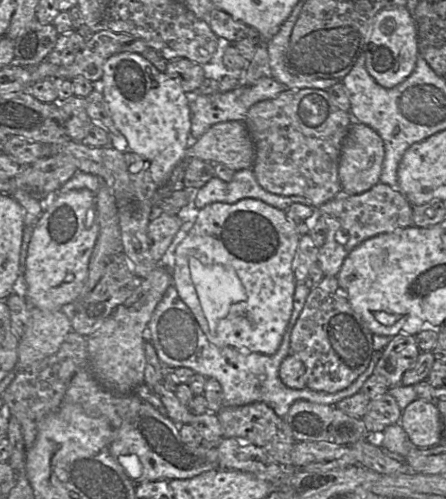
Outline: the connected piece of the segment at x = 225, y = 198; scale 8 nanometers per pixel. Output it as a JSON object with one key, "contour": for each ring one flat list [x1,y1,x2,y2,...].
{"contour":[[252,169,236,171,229,182,212,177,194,192,194,204,201,209,208,204,221,202,234,204,241,199,257,199,277,209,286,211,294,203,318,210,309,200,301,196,280,196,264,190,257,182]]}

